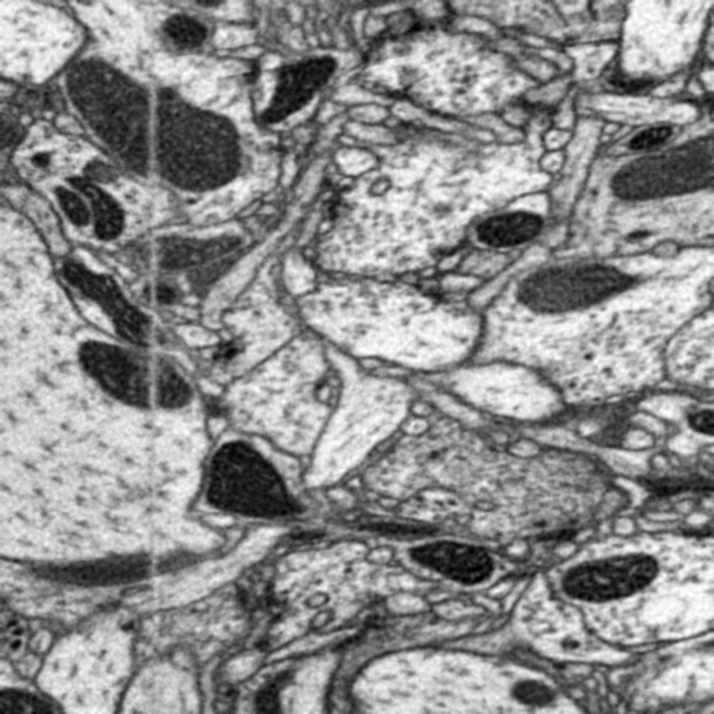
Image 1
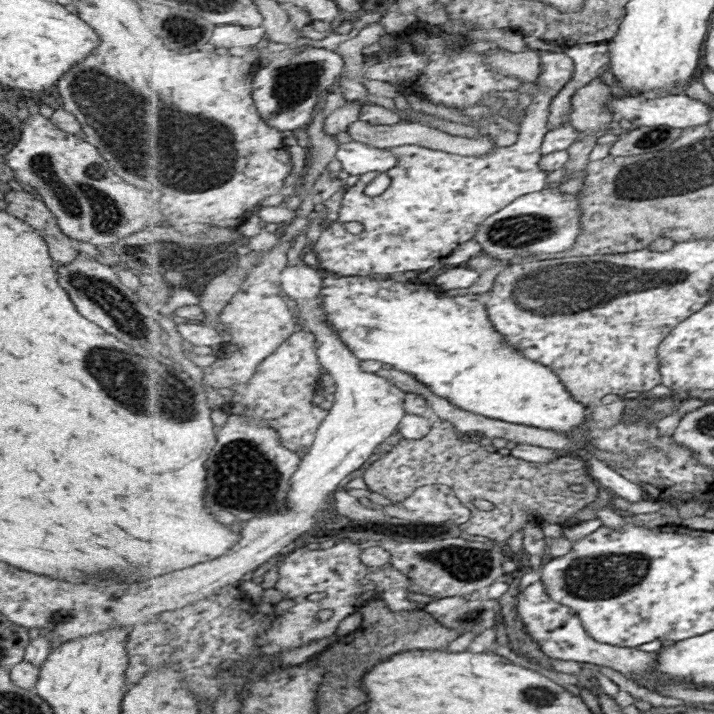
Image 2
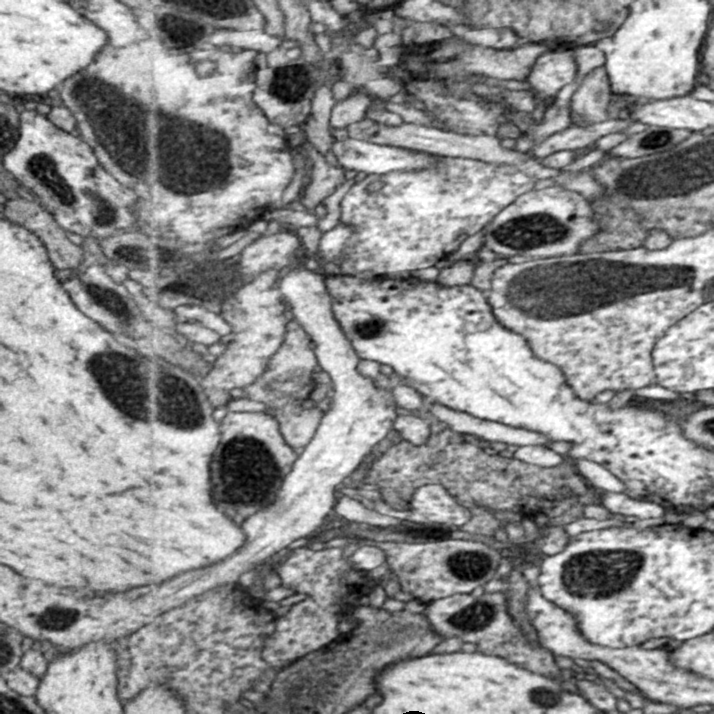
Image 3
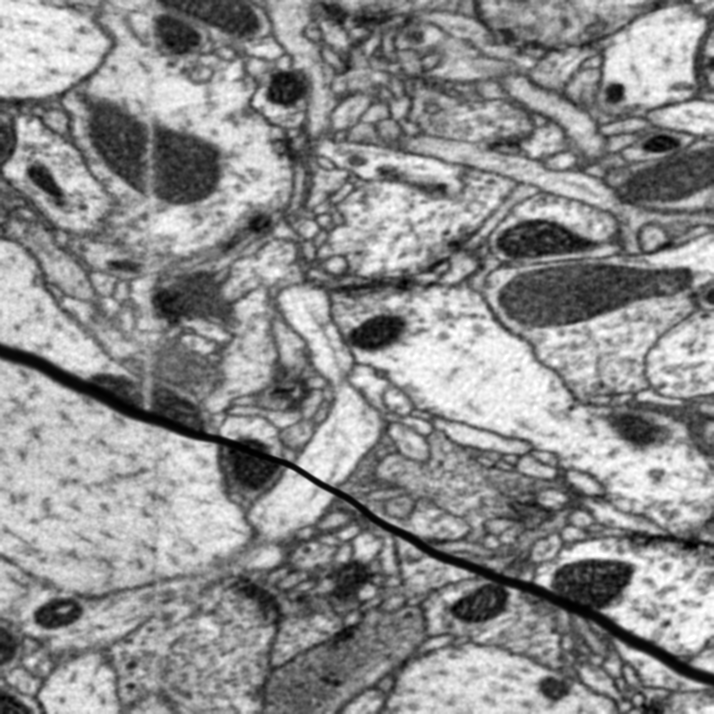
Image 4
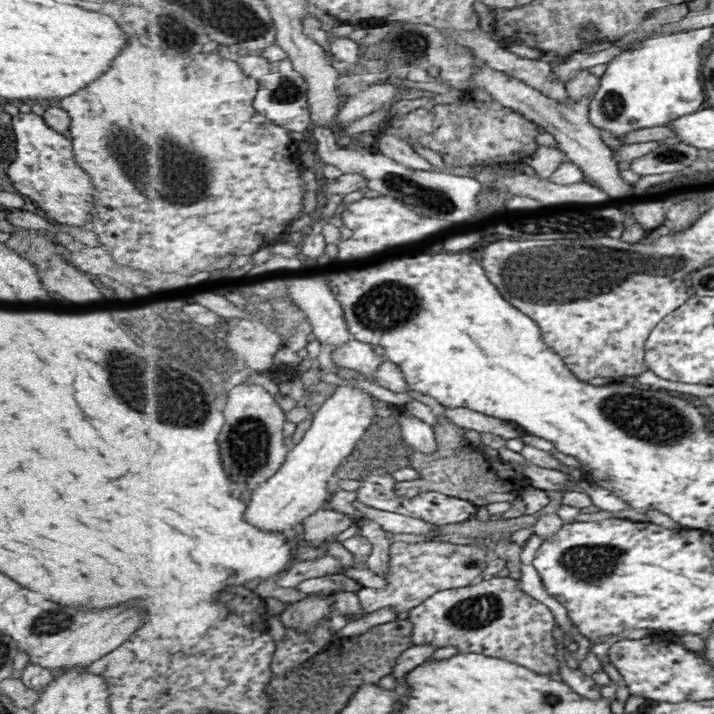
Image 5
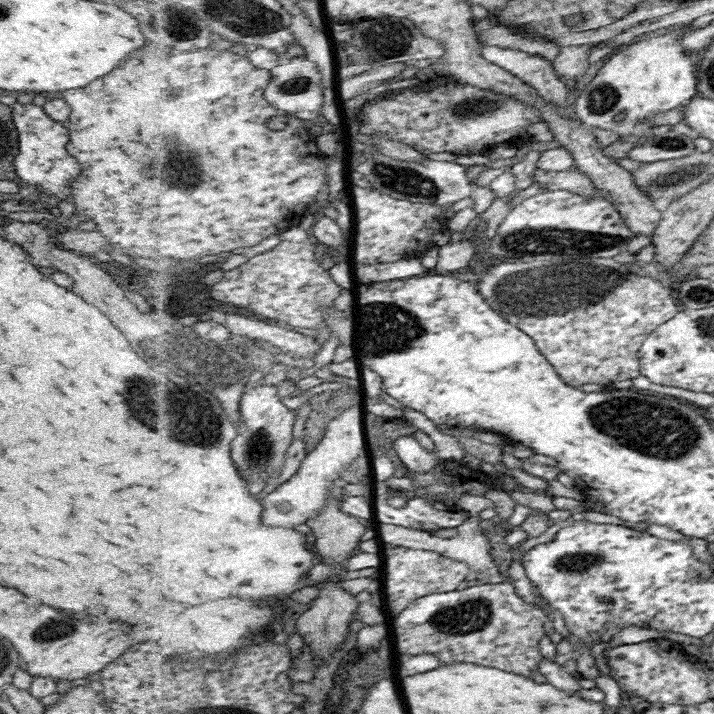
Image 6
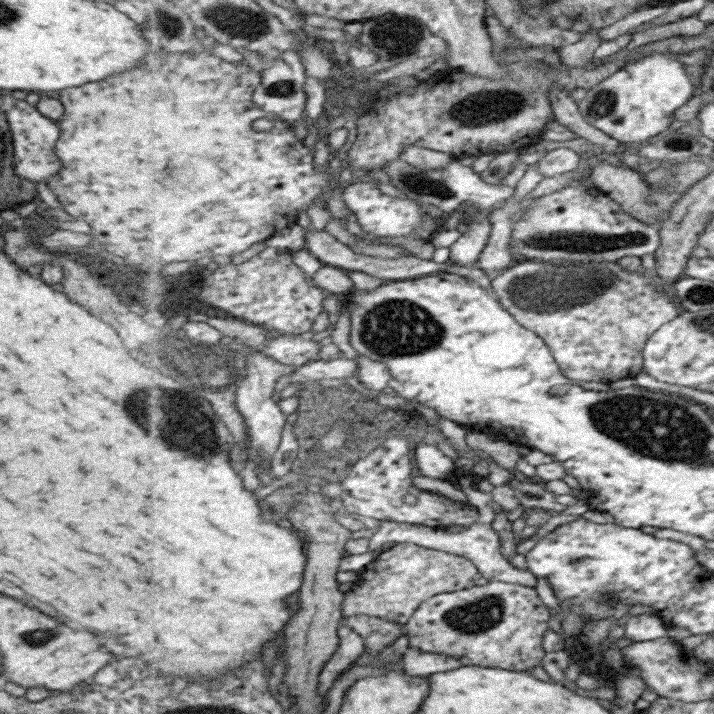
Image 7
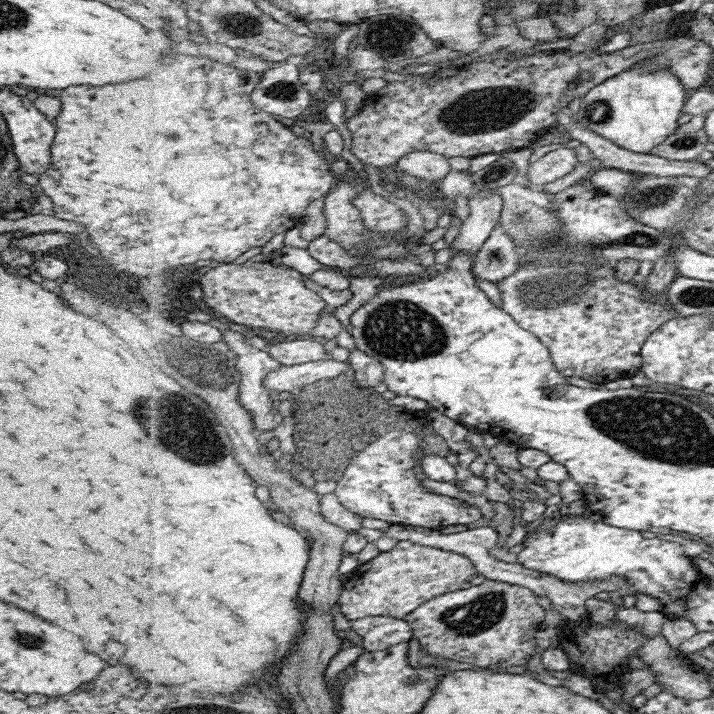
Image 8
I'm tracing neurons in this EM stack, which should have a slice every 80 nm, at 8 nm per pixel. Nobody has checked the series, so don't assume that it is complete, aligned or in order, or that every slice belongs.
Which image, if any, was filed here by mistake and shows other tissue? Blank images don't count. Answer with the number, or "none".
none

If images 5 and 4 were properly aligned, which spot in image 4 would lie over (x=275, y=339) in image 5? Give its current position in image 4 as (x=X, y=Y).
(x=274, y=361)

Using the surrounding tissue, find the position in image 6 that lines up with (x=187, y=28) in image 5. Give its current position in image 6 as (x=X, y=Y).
(x=194, y=22)

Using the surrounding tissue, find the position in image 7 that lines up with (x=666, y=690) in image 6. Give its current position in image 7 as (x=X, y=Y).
(x=670, y=689)

